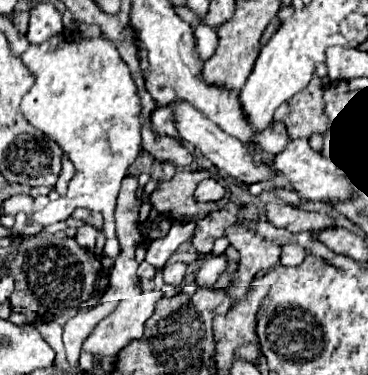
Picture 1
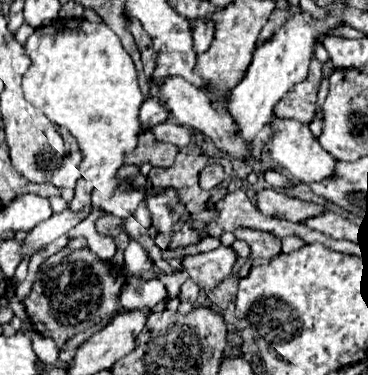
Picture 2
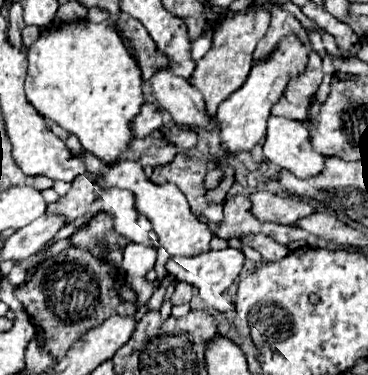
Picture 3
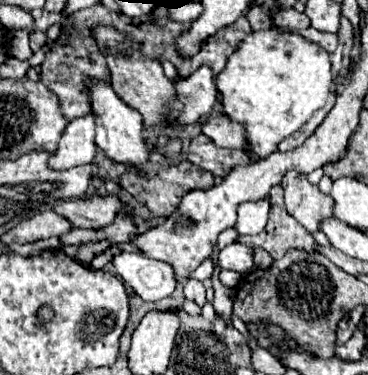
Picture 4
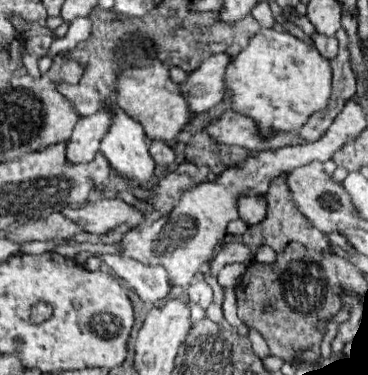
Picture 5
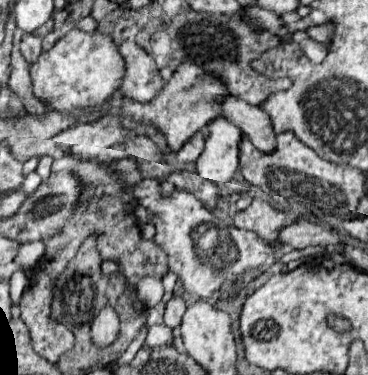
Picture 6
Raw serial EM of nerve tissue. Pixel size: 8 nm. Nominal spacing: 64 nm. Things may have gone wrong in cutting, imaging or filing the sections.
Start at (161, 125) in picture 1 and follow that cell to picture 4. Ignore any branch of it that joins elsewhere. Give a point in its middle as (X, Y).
(229, 135)

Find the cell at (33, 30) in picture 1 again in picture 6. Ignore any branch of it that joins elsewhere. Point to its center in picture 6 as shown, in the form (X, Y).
(35, 8)

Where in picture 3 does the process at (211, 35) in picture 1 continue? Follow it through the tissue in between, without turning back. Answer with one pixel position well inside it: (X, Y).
(202, 45)

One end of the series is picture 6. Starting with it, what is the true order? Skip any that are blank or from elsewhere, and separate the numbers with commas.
6, 5, 4, 3, 2, 1

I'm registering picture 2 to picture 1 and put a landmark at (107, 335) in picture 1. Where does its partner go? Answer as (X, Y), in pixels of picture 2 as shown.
(103, 350)

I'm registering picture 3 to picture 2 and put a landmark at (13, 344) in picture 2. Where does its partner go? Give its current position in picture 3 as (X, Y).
(11, 341)

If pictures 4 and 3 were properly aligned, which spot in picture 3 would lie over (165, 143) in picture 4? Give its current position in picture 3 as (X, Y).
(192, 137)

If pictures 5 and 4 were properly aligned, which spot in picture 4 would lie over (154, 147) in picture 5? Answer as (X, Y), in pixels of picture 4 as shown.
(155, 141)

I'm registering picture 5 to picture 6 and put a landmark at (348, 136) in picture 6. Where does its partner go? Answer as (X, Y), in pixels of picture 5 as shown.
(0, 137)

